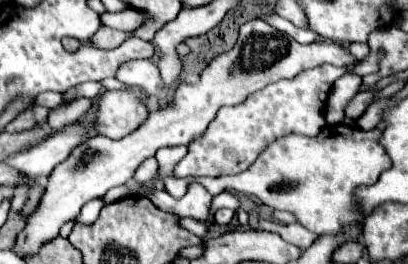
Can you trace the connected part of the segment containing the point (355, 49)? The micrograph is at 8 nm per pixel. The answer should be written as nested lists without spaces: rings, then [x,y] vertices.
[[[354,42],[348,46],[348,52],[356,58],[356,62],[346,66],[332,66],[322,64],[318,68],[306,70],[294,80],[280,80],[256,94],[252,94],[244,104],[234,108],[224,108],[214,118],[212,126],[208,128],[208,134],[204,138],[198,138],[196,142],[190,142],[186,158],[182,158],[176,168],[176,178],[186,176],[224,176],[224,174],[240,174],[252,166],[252,162],[260,156],[260,152],[274,140],[288,136],[288,134],[302,134],[302,136],[316,136],[326,120],[322,114],[322,106],[328,98],[328,88],[334,84],[336,78],[346,74],[348,70],[356,68],[366,56],[368,56],[368,44],[366,42]]]

